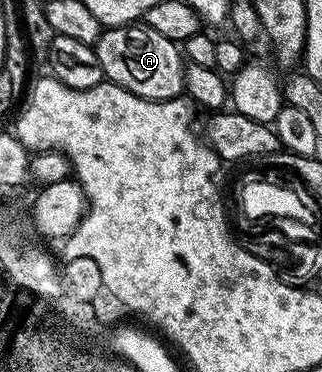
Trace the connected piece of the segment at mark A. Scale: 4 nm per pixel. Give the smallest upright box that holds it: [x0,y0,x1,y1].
[93,22,186,99]

